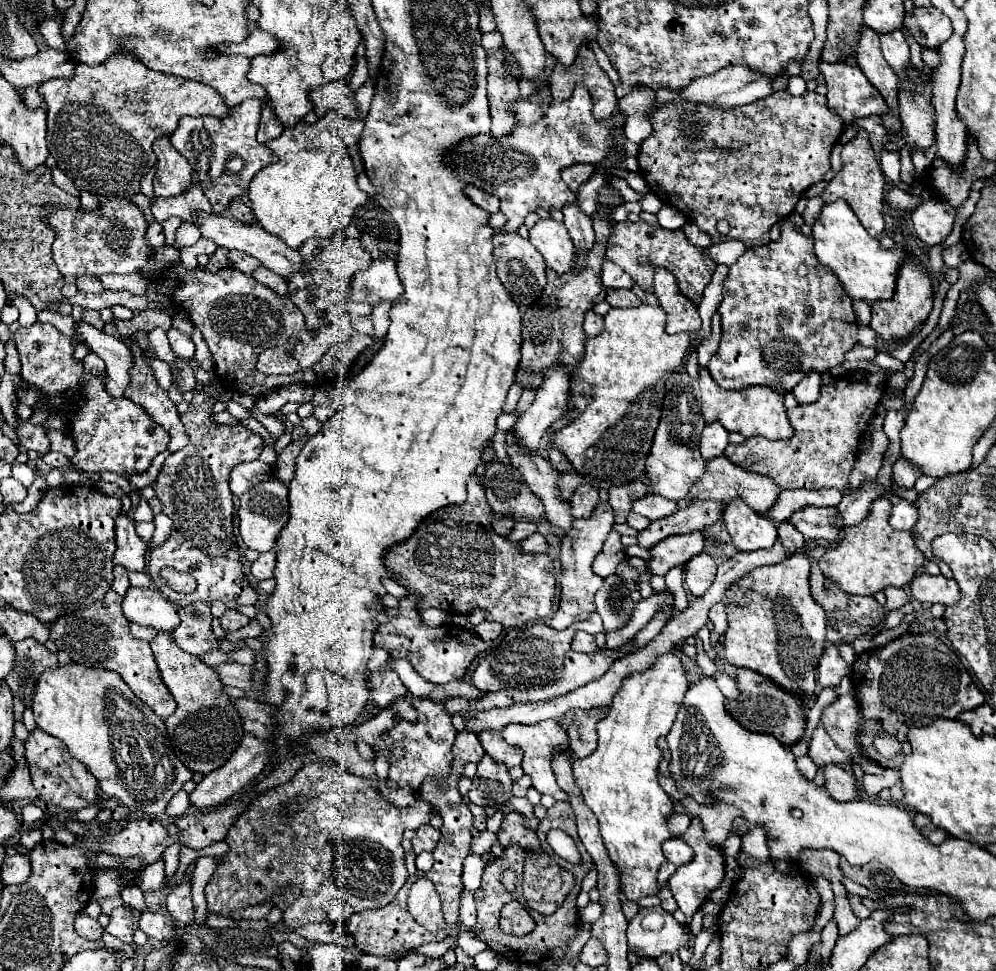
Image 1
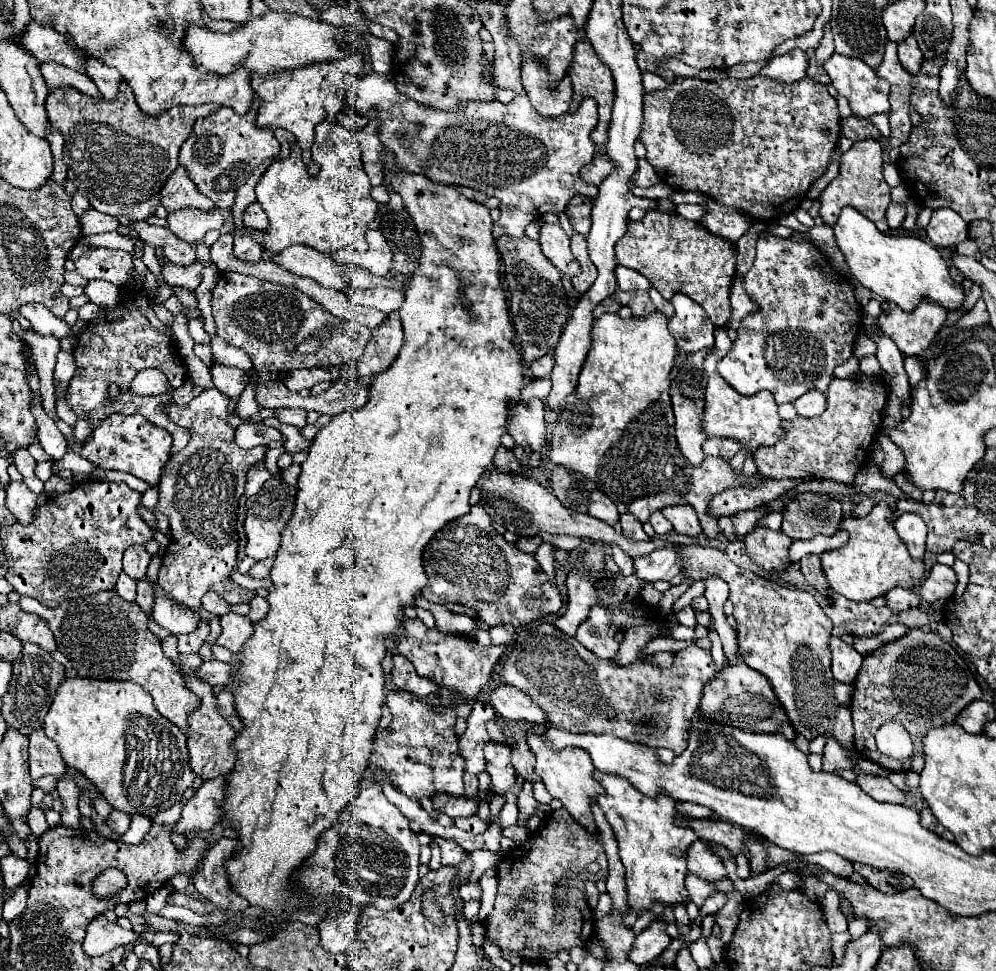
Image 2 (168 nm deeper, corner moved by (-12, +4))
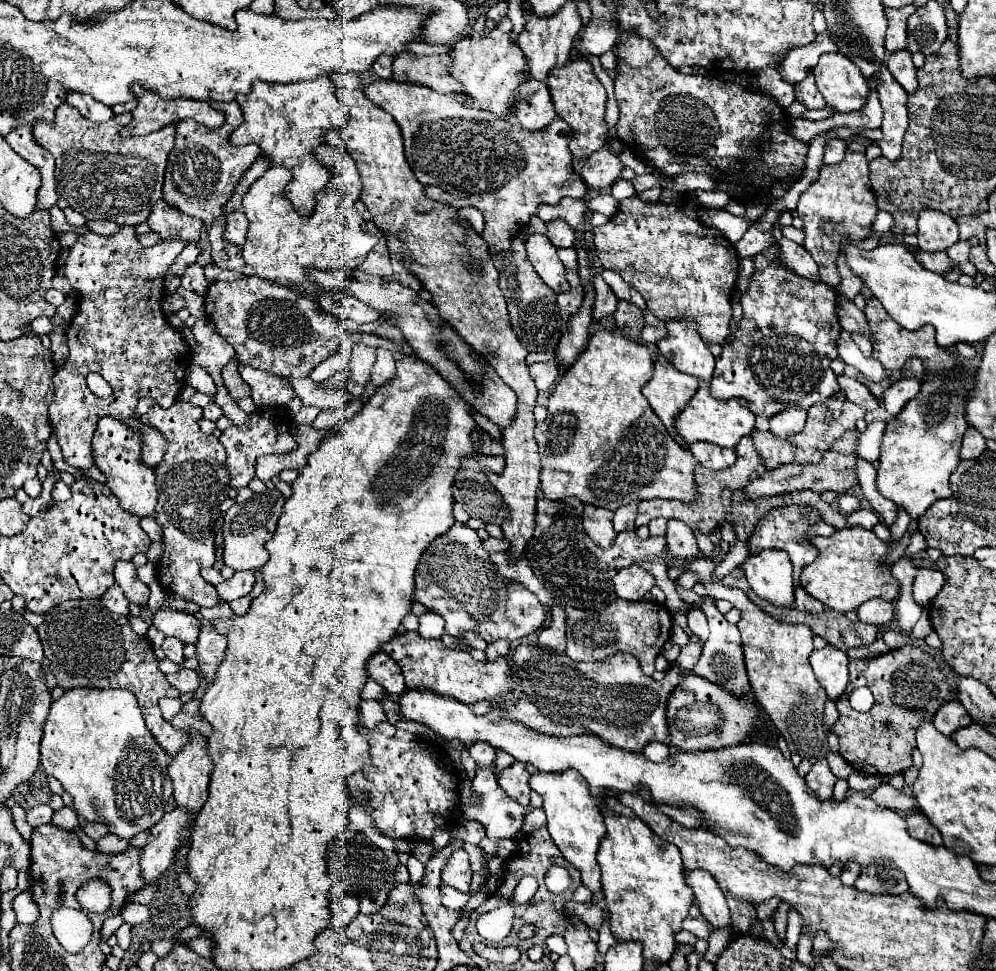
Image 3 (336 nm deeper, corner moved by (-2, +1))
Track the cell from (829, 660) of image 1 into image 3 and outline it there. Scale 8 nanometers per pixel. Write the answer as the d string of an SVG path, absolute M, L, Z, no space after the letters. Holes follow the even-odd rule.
M824 646L810 654L810 666L828 698L838 700L848 684L848 656L838 648Z

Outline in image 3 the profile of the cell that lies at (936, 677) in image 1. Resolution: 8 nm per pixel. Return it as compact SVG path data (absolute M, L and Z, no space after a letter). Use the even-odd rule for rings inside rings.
M914 642L870 660L850 660L850 684L836 702L840 716L832 726L832 732L840 740L840 756L864 774L892 776L904 772L912 766L918 724L924 718L932 718L936 708L950 698L950 684L938 668L936 658ZM858 686L866 686L876 698L876 704L866 714L852 710L848 702L848 694Z

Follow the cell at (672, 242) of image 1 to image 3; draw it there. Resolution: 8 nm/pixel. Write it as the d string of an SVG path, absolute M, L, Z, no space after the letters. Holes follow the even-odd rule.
M636 195L626 198L626 200L620 200L620 210L604 224L604 226L598 226L592 230L594 234L594 252L598 256L598 260L602 262L602 268L608 268L608 270L614 270L618 272L632 288L636 288L642 298L646 300L646 306L648 310L668 322L668 320L692 320L696 324L696 332L702 336L702 340L706 344L724 344L728 334L730 334L730 320L732 320L732 296L736 292L736 278L738 278L738 254L734 250L734 246L726 240L726 236L716 230L716 228L710 228L706 224L700 222L698 214L696 214L696 204L692 204L692 200L686 200L686 208L682 204L664 204L664 202L642 202Z

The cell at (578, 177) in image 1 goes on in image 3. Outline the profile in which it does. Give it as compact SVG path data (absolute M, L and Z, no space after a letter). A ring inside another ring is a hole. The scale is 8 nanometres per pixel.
M604 146L590 154L588 160L584 160L580 176L590 188L608 188L620 178L622 168L624 164L620 162L620 158Z

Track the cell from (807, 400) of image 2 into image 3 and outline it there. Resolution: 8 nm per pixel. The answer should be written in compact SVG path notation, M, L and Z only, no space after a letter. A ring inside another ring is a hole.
M786 410L786 412L780 412L778 416L770 418L770 432L774 432L776 438L788 438L788 436L794 436L798 432L802 432L804 428L804 422L806 422L806 412L802 410Z

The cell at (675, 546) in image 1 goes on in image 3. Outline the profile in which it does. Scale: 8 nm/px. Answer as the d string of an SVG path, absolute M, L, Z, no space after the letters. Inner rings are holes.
M632 564L628 568L618 570L612 582L614 582L614 590L618 598L626 602L638 602L654 586L654 576L650 576L644 568Z

